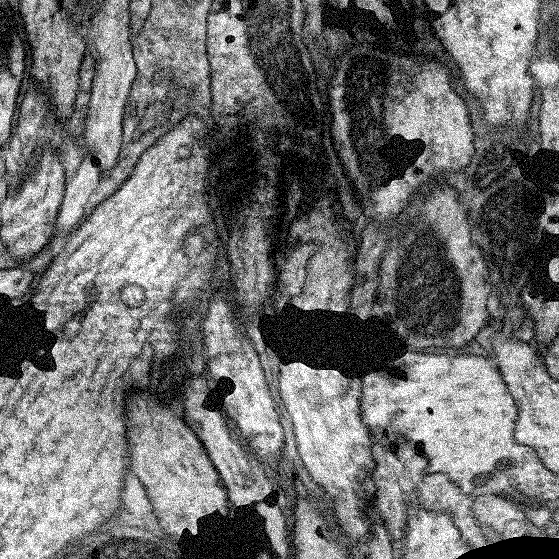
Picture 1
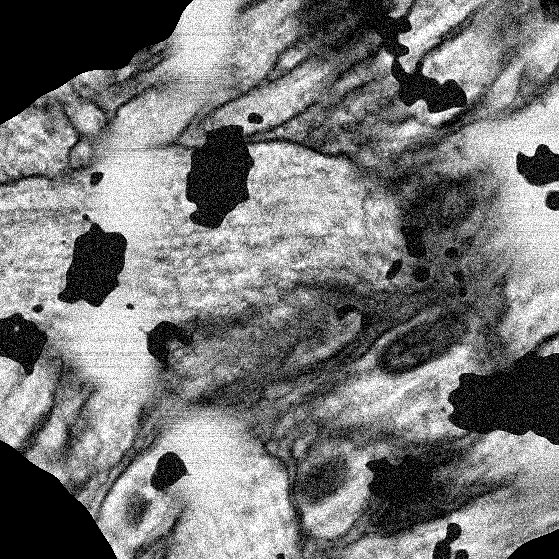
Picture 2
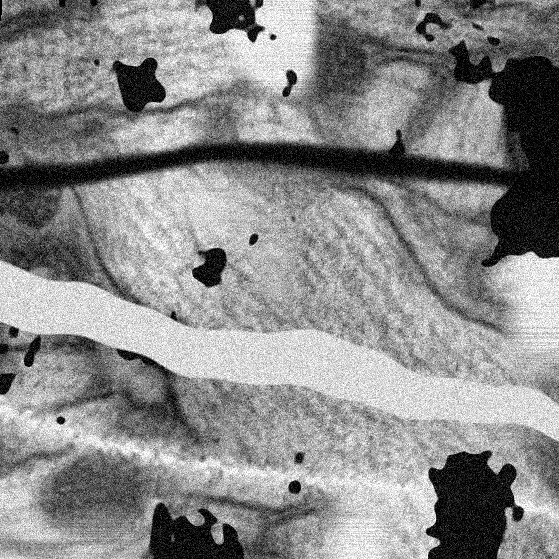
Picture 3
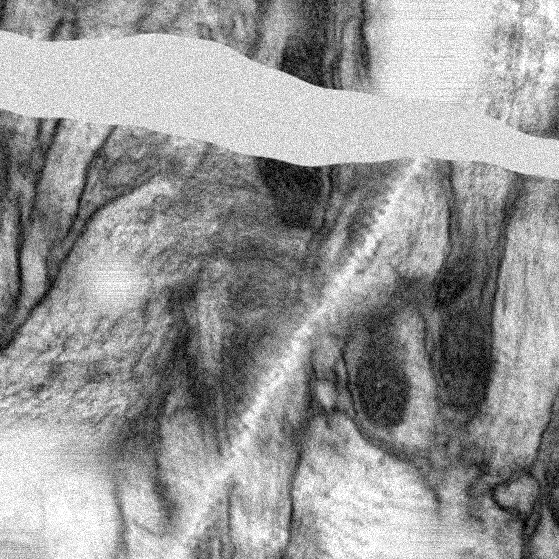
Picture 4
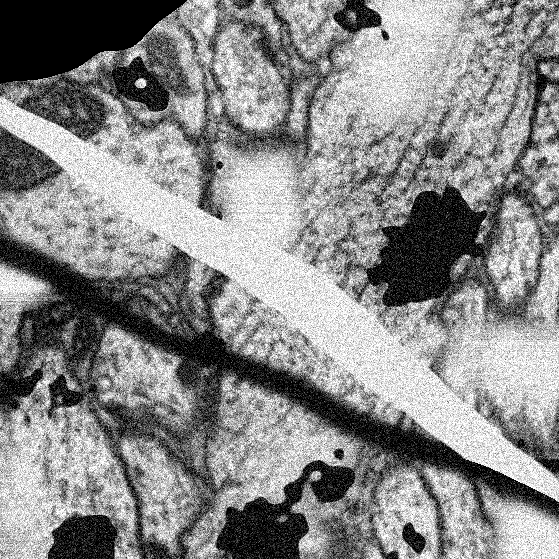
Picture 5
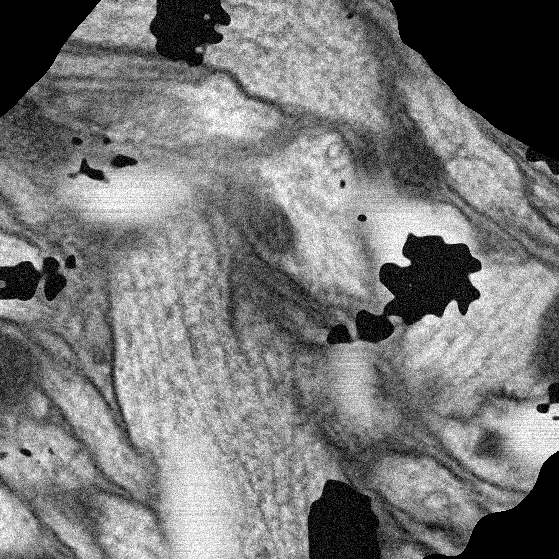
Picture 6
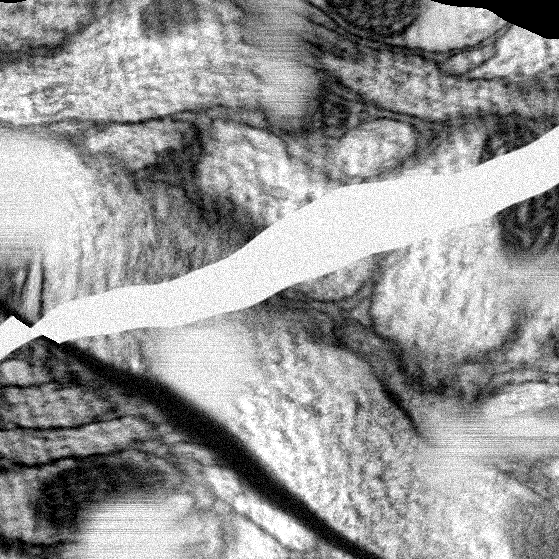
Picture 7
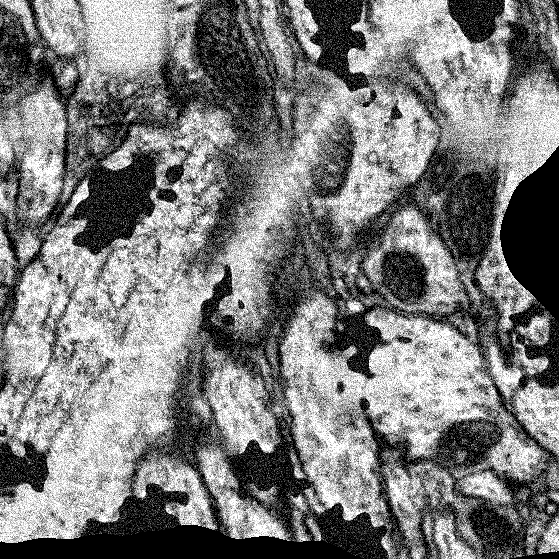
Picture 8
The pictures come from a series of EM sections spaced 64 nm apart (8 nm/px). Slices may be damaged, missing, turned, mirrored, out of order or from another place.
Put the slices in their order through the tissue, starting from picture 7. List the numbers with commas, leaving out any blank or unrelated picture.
7, 3, 5, 6, 2, 8, 4, 1

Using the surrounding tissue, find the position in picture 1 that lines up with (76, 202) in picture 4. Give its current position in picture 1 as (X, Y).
(117, 154)

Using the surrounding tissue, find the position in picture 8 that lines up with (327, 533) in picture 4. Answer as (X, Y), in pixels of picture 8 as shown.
(412, 408)

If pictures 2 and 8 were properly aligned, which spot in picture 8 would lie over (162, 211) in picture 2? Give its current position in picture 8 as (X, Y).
(77, 314)

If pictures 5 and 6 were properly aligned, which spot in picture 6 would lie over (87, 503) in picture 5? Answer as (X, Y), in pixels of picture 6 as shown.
(293, 61)

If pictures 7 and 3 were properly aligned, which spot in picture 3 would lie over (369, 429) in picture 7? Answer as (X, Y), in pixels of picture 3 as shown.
(388, 277)

